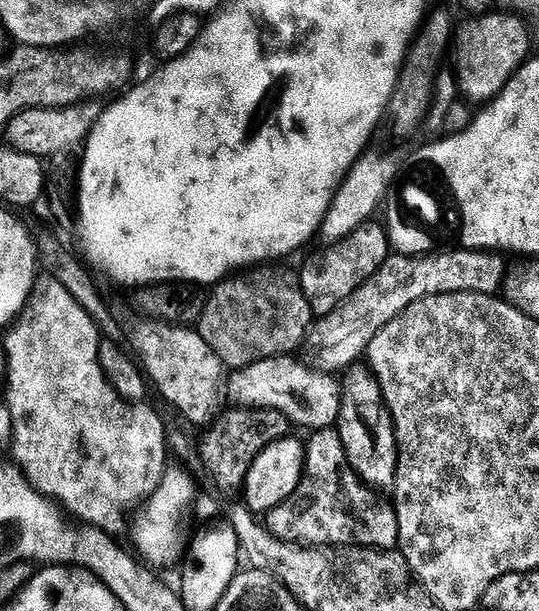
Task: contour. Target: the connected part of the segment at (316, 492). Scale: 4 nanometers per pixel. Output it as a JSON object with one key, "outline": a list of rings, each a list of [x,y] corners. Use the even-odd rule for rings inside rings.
{"outline":[[[322,427],[311,432],[312,435],[309,439],[306,439],[306,450],[304,452],[304,475],[300,479],[298,489],[294,489],[294,493],[285,503],[278,504],[272,511],[267,512],[266,526],[284,543],[293,543],[294,537],[300,533],[298,527],[304,525],[304,523],[324,523],[324,529],[326,533],[322,537],[316,537],[316,539],[322,539],[322,541],[330,541],[330,547],[366,547],[369,549],[375,549],[377,551],[391,551],[400,542],[400,534],[398,533],[398,517],[396,516],[395,506],[391,502],[388,503],[384,499],[379,499],[377,492],[372,487],[367,485],[360,479],[360,476],[356,474],[356,471],[352,467],[348,460],[346,449],[343,448],[342,437],[339,435],[336,427]]]}

